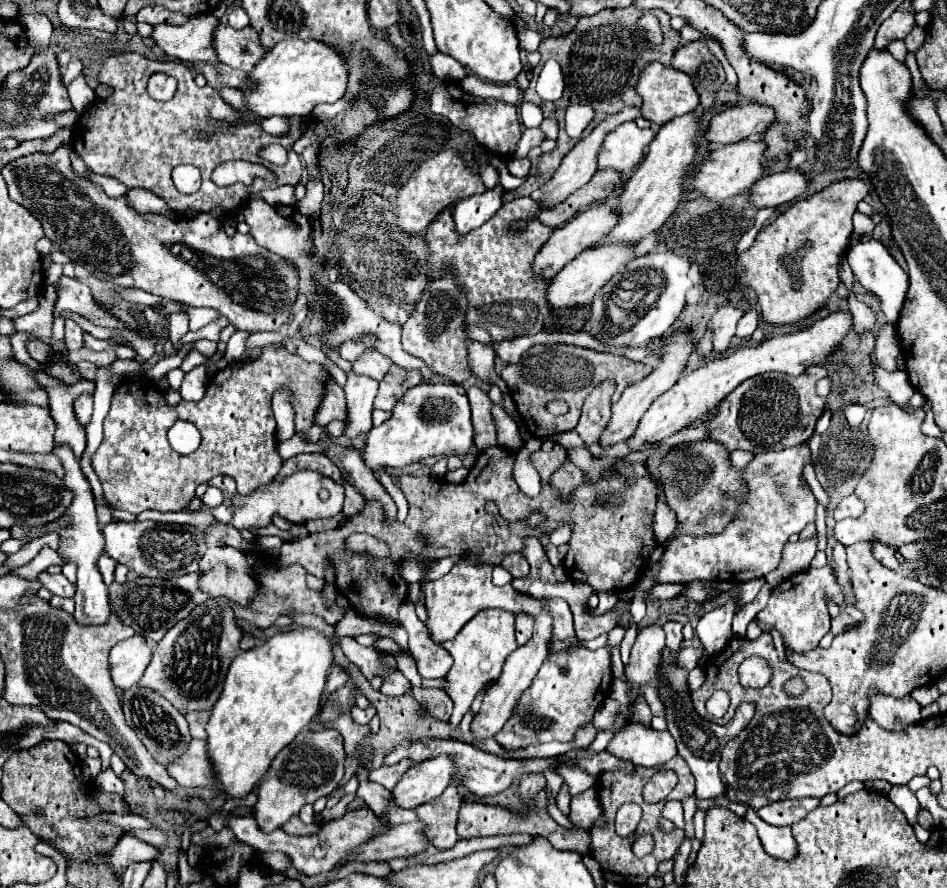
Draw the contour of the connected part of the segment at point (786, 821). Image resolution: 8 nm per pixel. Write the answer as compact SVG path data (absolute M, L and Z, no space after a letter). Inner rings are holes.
M814 797L800 798L800 800L780 800L768 804L758 810L760 818L773 826L792 826L794 822L802 820L810 810L814 810L820 800Z

